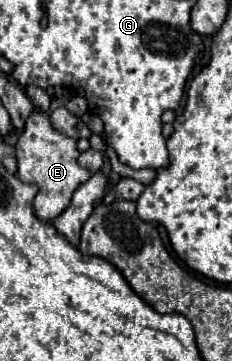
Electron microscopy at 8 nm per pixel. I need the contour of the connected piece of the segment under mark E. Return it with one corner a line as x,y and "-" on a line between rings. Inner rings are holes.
34,111
28,117
26,127
16,145
16,155
18,155
18,179
22,183
36,183
40,187
34,199
34,213
42,221
54,221
70,205
72,193
78,189
78,185
90,179
90,173
78,165
80,151
76,149
76,141
58,133
50,125
48,113

